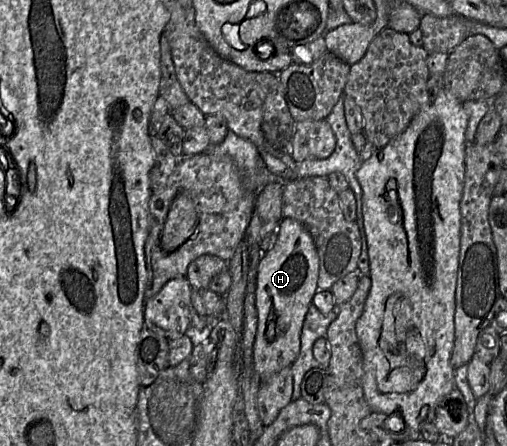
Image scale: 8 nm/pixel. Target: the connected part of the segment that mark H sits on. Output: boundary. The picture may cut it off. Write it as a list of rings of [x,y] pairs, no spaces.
[[[282,218],[277,239],[258,266],[255,291],[257,332],[253,345],[253,365],[261,379],[291,366],[300,352],[301,330],[317,288],[319,257],[314,241],[295,219]]]

